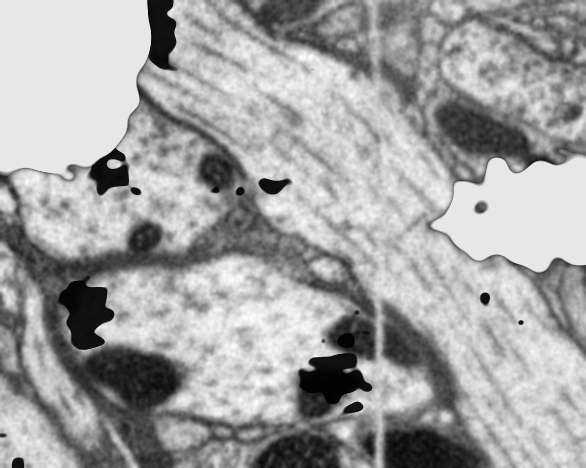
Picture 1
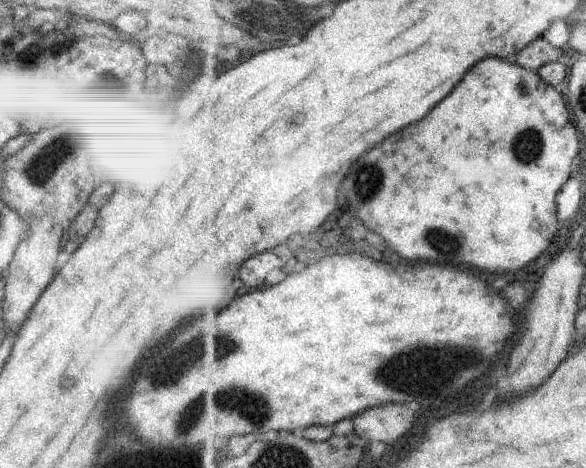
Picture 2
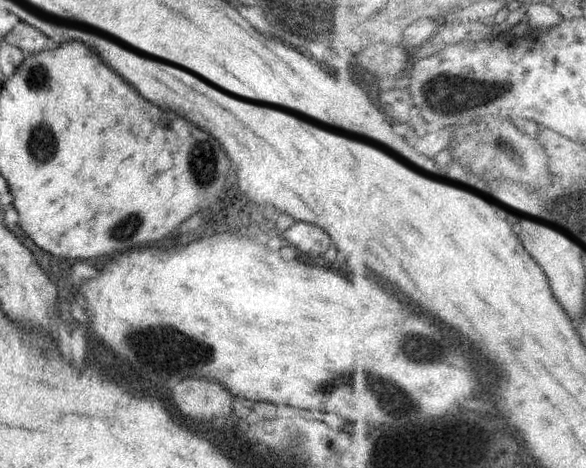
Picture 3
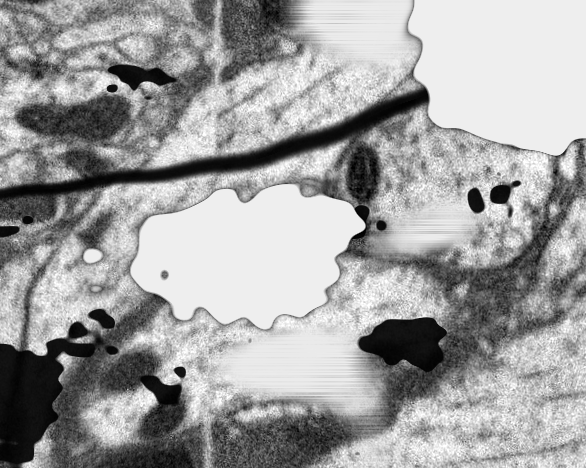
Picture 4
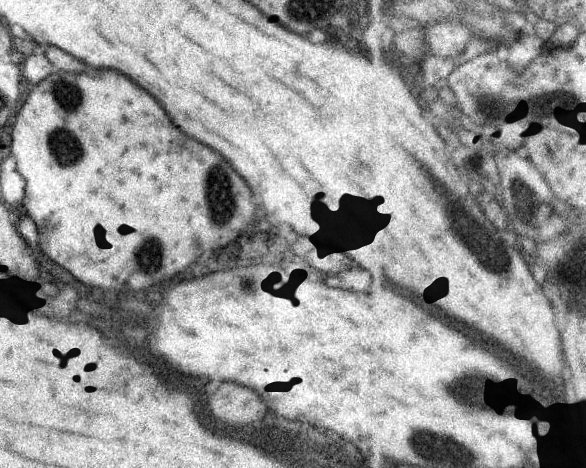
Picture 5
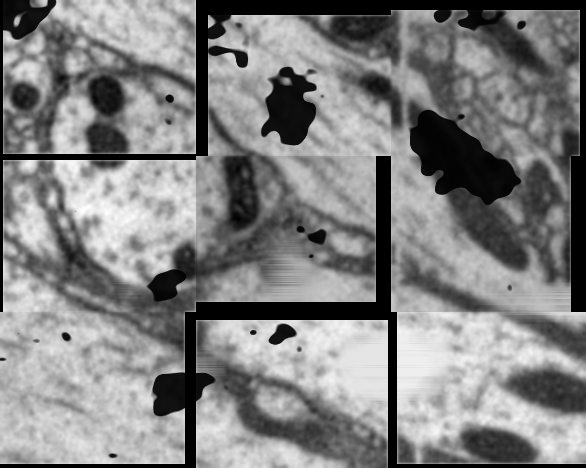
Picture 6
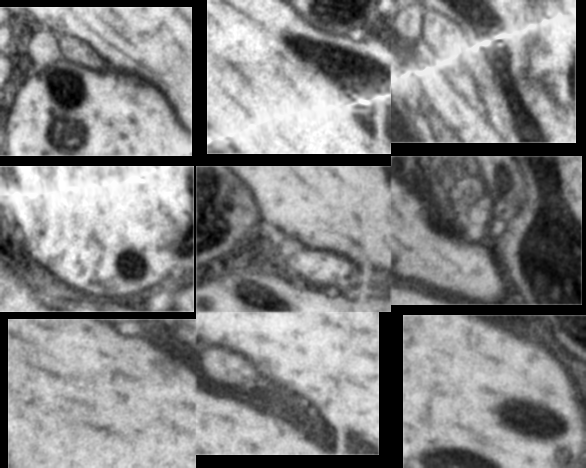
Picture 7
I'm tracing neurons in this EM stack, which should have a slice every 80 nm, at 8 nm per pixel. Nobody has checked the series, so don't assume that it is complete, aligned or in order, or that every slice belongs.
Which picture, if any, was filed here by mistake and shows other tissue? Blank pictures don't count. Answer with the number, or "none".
none

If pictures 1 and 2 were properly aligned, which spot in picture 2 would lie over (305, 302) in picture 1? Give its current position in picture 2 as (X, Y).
(283, 305)

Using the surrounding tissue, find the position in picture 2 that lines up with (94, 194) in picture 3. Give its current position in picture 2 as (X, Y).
(476, 203)

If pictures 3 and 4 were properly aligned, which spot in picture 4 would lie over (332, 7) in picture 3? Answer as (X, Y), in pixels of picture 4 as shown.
(227, 11)

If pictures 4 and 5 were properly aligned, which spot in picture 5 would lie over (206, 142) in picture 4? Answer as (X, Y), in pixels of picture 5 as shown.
(385, 124)

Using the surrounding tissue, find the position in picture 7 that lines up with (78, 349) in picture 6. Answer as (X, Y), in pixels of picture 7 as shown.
(40, 349)

